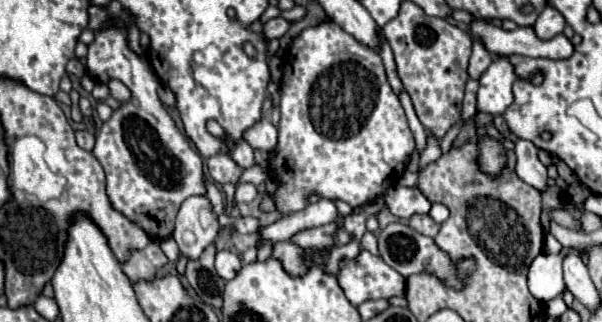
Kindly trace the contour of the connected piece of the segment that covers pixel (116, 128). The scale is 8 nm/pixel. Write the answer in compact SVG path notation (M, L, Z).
M125 25L97 29L95 39L87 49L85 69L93 81L109 83L111 79L119 79L133 93L128 103L131 109L119 109L103 123L93 149L93 155L107 175L107 195L111 205L145 229L149 237L159 241L167 239L173 235L173 223L181 203L191 195L205 195L203 161L197 151L189 147L159 101L159 79L149 61L129 47Z

